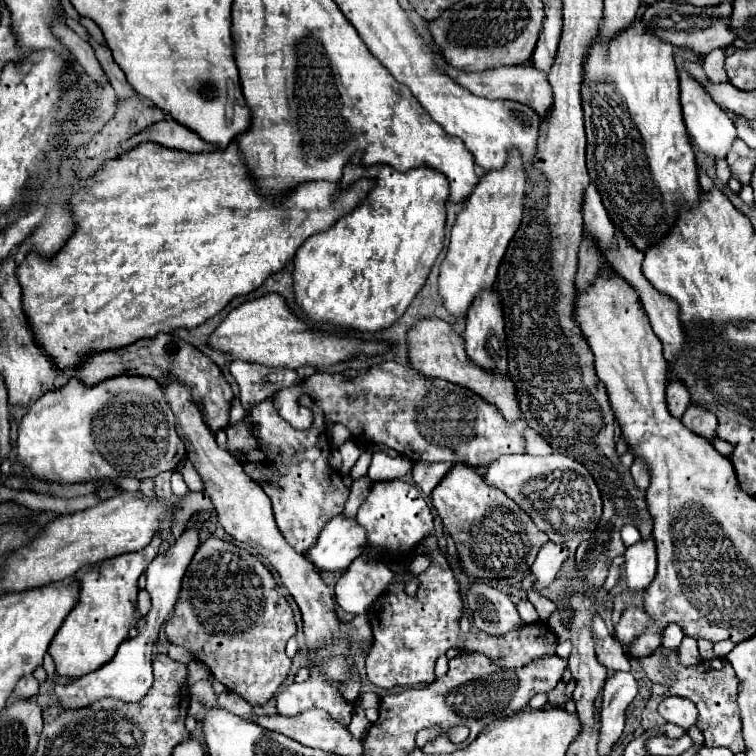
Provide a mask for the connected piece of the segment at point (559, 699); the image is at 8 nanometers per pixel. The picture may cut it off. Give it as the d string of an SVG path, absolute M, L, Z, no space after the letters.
M559 682L557 684L557 690L553 690L553 692L549 692L547 694L547 698L549 698L549 704L551 706L565 706L567 704L567 694L565 694L565 688L567 688L567 682Z

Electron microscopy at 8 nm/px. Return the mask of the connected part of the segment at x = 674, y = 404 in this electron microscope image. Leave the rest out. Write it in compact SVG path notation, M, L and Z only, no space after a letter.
M669 382L667 384L667 408L675 418L681 418L687 404L689 404L689 390L681 382Z

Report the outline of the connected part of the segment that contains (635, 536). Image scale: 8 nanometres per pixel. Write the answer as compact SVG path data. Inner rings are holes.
M627 524L627 526L621 530L621 540L623 540L623 544L625 544L625 546L633 546L635 542L639 542L639 540L641 540L639 530L637 530L633 524Z

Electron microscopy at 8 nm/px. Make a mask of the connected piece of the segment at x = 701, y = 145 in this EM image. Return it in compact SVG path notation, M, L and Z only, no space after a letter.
M679 72L679 80L681 80L681 106L683 106L683 122L687 128L687 134L691 138L691 144L695 148L699 148L701 152L705 152L707 156L719 160L725 158L727 152L731 150L733 142L737 140L737 132L735 132L735 124L733 120L705 94L705 90L699 86L699 82L695 82L695 78L691 78L687 72Z

